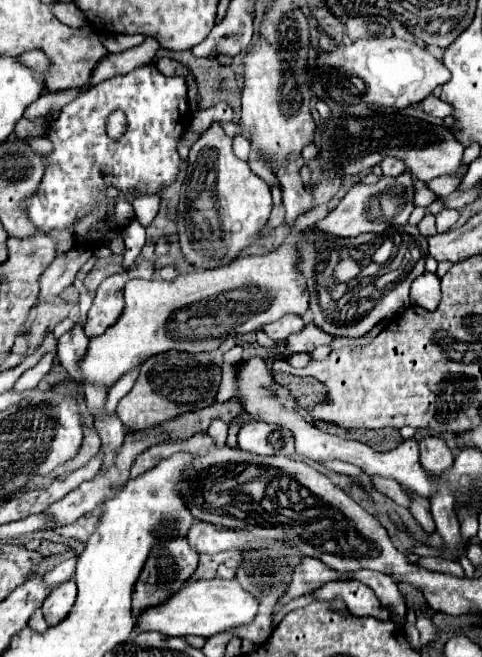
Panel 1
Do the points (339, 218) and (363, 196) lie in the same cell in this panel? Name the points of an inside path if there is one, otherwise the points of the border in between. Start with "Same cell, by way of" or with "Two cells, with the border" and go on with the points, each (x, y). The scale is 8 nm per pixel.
Same cell, by way of (357, 207)

